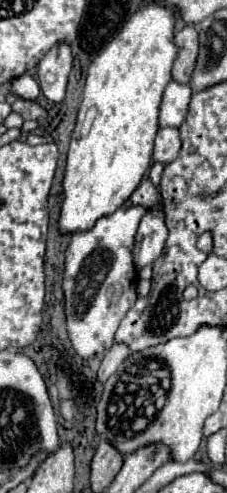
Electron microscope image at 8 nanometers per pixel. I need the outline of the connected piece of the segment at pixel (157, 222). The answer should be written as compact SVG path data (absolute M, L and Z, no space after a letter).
M161 205L157 209L147 211L147 215L141 219L137 237L135 237L135 249L133 249L133 265L139 273L145 265L151 265L155 259L161 257L163 247L167 241L167 227L163 221Z

